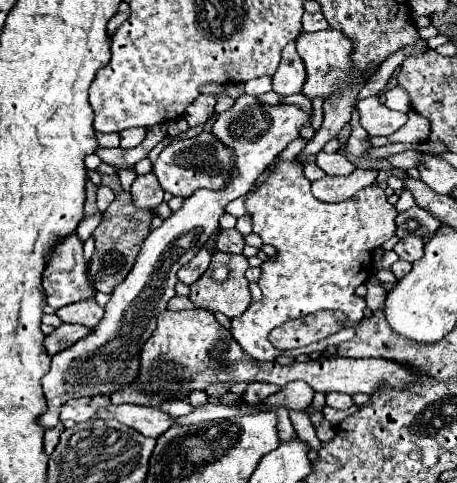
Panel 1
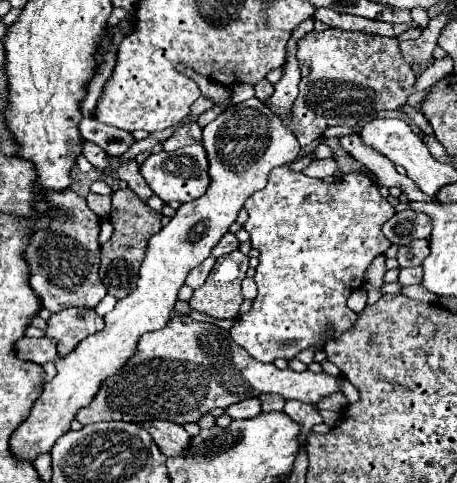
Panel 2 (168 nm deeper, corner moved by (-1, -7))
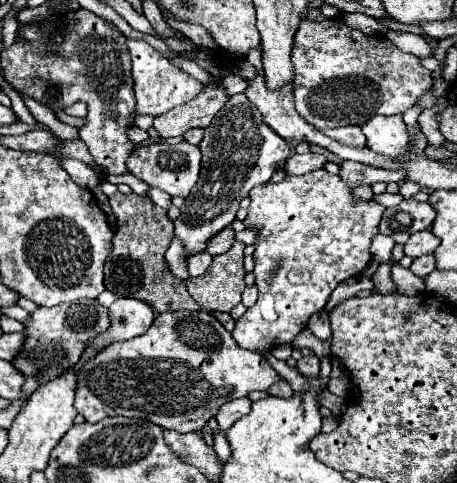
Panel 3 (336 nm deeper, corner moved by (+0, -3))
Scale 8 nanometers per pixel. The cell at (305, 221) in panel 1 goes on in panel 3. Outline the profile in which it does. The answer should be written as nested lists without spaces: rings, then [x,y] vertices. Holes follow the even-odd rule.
[[[323,168],[303,176],[285,176],[285,180],[277,184],[263,184],[251,188],[249,198],[249,214],[243,224],[257,230],[253,274],[259,288],[259,300],[241,316],[241,320],[237,320],[233,338],[245,350],[269,352],[273,346],[289,344],[301,330],[305,330],[309,316],[325,308],[331,292],[343,280],[361,274],[361,270],[371,260],[371,238],[379,232],[377,226],[385,208],[373,200],[355,202],[351,188],[347,188],[341,178],[325,172]]]

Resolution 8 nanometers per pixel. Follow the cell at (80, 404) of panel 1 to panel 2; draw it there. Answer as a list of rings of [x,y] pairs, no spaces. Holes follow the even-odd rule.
[[[180,314],[162,330],[142,336],[136,354],[124,364],[122,372],[106,380],[92,404],[76,412],[76,420],[80,424],[96,424],[100,420],[170,420],[186,424],[196,422],[216,406],[228,408],[264,392],[280,394],[286,400],[318,404],[322,398],[340,392],[340,376],[314,374],[310,370],[294,372],[290,368],[278,370],[274,364],[254,360],[220,326],[194,322],[190,316]]]

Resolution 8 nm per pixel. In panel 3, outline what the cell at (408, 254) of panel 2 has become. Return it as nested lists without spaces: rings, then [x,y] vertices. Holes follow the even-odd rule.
[[[421,230],[411,234],[409,242],[405,244],[405,254],[411,258],[419,258],[423,254],[435,252],[437,246],[439,246],[439,238],[431,230]]]

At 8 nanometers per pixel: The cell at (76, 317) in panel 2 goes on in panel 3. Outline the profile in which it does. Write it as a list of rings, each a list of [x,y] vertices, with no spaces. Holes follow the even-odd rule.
[[[79,300],[73,304],[59,304],[53,308],[37,308],[29,314],[25,324],[25,344],[19,354],[13,358],[13,366],[23,376],[35,376],[39,384],[59,378],[61,374],[73,372],[81,360],[85,346],[97,336],[103,334],[109,326],[109,310],[97,300]]]

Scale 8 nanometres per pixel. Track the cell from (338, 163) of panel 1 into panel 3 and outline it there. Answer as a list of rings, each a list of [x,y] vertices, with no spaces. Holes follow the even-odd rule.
[[[313,152],[293,154],[285,160],[283,170],[285,170],[285,174],[307,174],[317,168],[323,168],[325,162],[327,162],[327,158],[323,154],[313,154]]]

